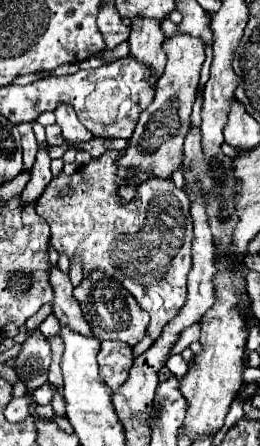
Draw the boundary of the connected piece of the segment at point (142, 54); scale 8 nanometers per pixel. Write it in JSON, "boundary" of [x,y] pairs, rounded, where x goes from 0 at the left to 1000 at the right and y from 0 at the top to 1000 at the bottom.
{"boundary":[[[504,40],[504,81],[496,81],[496,112],[519,126],[519,135],[573,143],[588,157],[588,179],[604,179],[627,166],[635,152],[635,117],[619,108],[619,94],[635,94],[635,76],[619,67],[627,45],[588,40]]]}

